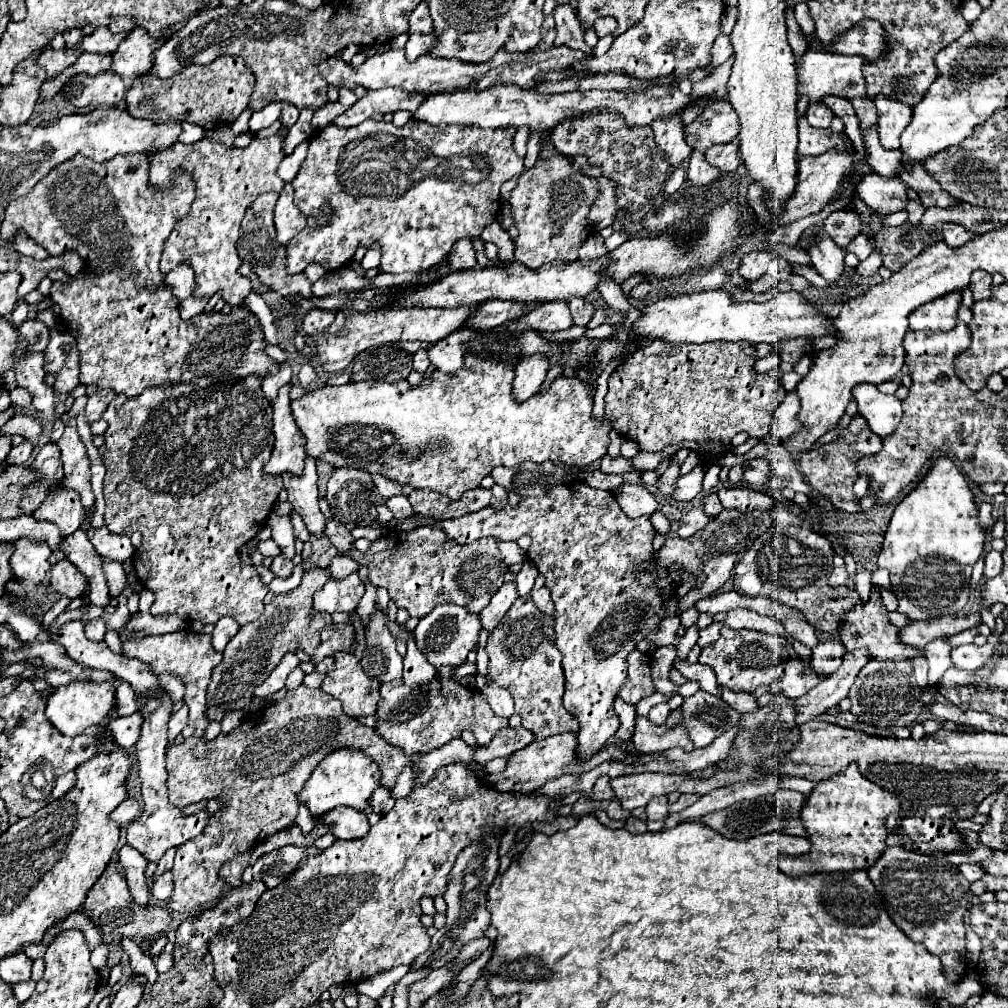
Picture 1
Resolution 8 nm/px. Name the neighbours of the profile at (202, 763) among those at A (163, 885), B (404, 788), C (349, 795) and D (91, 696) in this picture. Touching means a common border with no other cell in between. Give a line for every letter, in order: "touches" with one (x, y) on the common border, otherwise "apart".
A: touches (172, 887)
B: touches (401, 773)
C: touches (336, 751)
D: apart

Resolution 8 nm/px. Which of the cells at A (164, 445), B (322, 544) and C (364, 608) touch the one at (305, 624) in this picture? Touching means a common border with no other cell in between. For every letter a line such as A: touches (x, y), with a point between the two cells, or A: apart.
A: touches (255, 619)
B: touches (317, 567)
C: apart

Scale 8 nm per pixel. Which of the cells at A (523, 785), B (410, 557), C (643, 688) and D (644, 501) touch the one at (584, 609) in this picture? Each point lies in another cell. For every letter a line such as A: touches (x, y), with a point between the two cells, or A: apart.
A: touches (576, 754)
B: touches (457, 541)
C: touches (626, 672)
D: touches (625, 513)

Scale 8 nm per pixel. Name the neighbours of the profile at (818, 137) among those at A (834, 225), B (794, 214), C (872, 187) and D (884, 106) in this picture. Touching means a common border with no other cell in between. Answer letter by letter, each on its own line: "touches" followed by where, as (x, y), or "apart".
A: apart
B: touches (823, 153)
C: apart
D: apart

